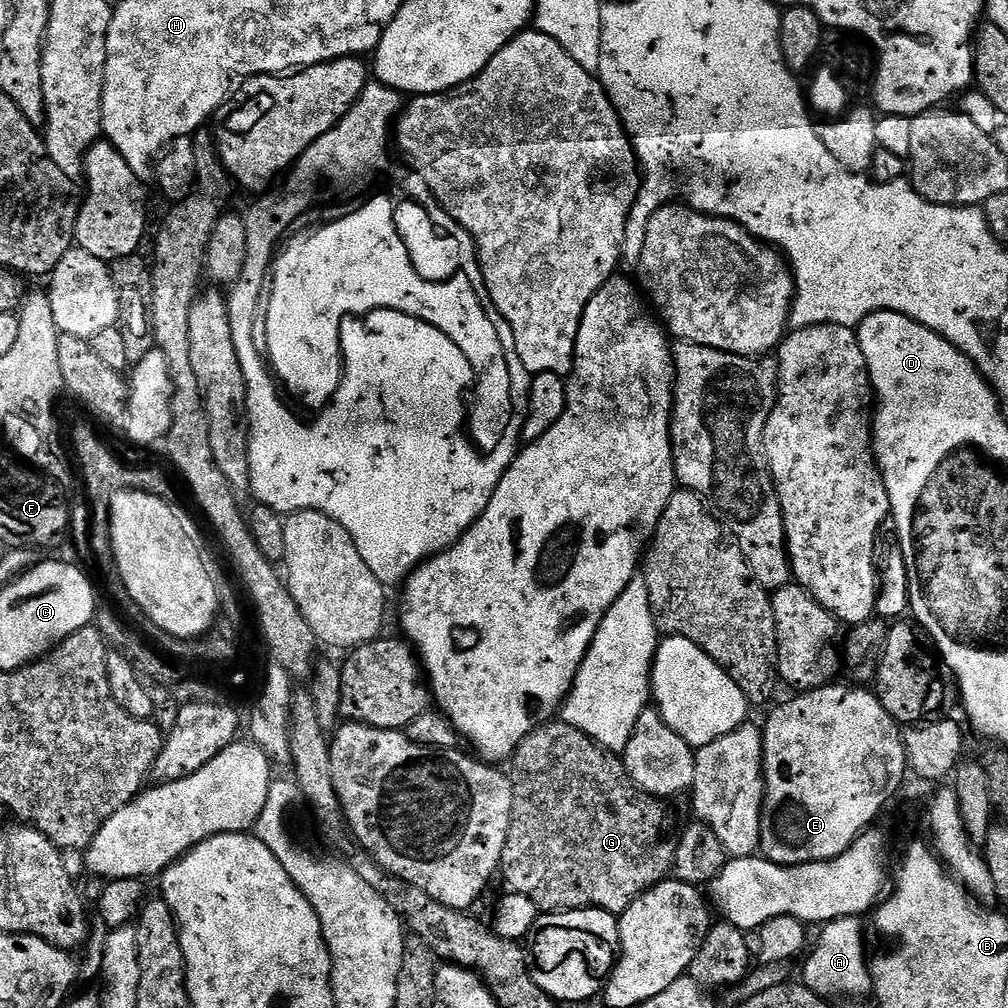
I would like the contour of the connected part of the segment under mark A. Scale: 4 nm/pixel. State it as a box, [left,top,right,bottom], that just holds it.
[802,917,873,998]

